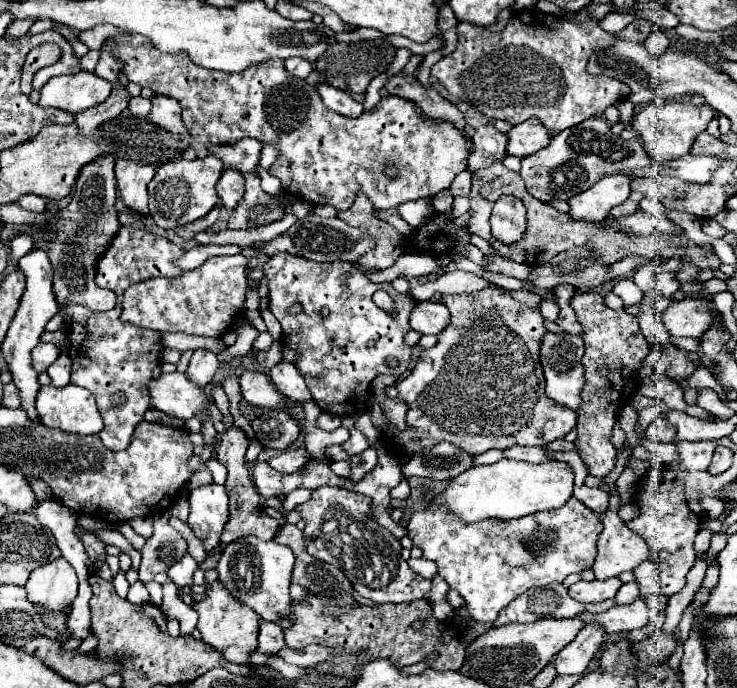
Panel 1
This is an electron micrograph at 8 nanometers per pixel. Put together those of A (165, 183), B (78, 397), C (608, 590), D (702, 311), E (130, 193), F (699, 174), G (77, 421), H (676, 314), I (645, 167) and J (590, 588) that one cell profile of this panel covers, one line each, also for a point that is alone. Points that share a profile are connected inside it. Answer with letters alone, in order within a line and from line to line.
A
B G
C J
D H
E
F I

